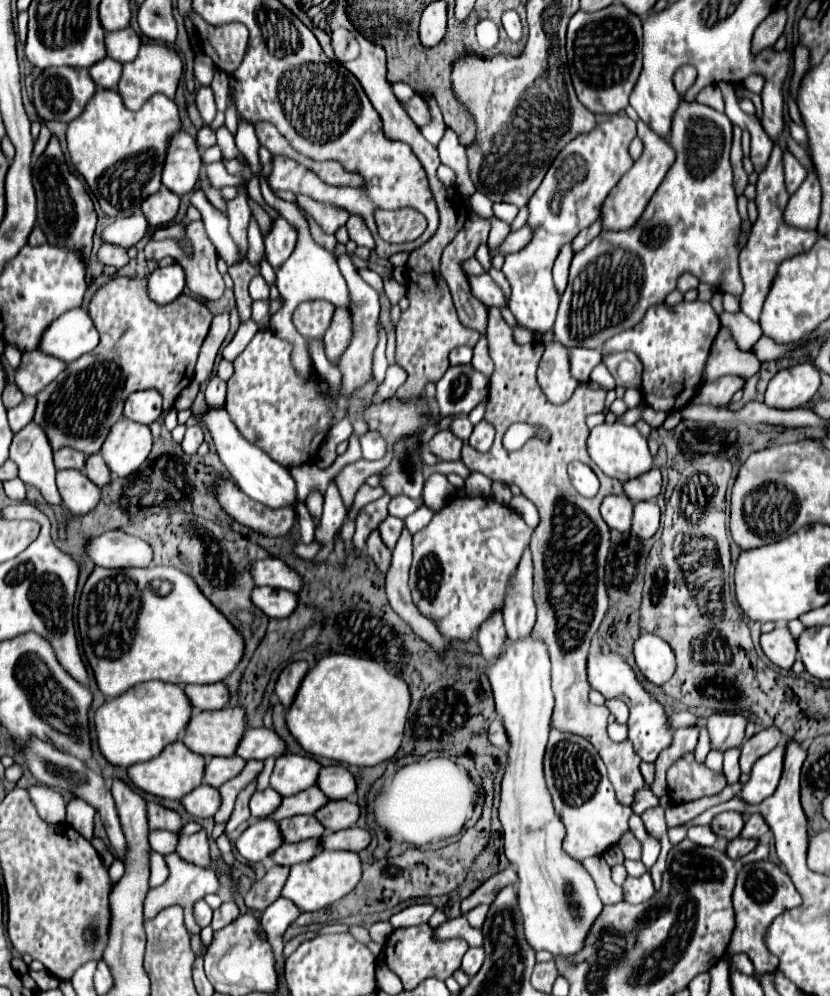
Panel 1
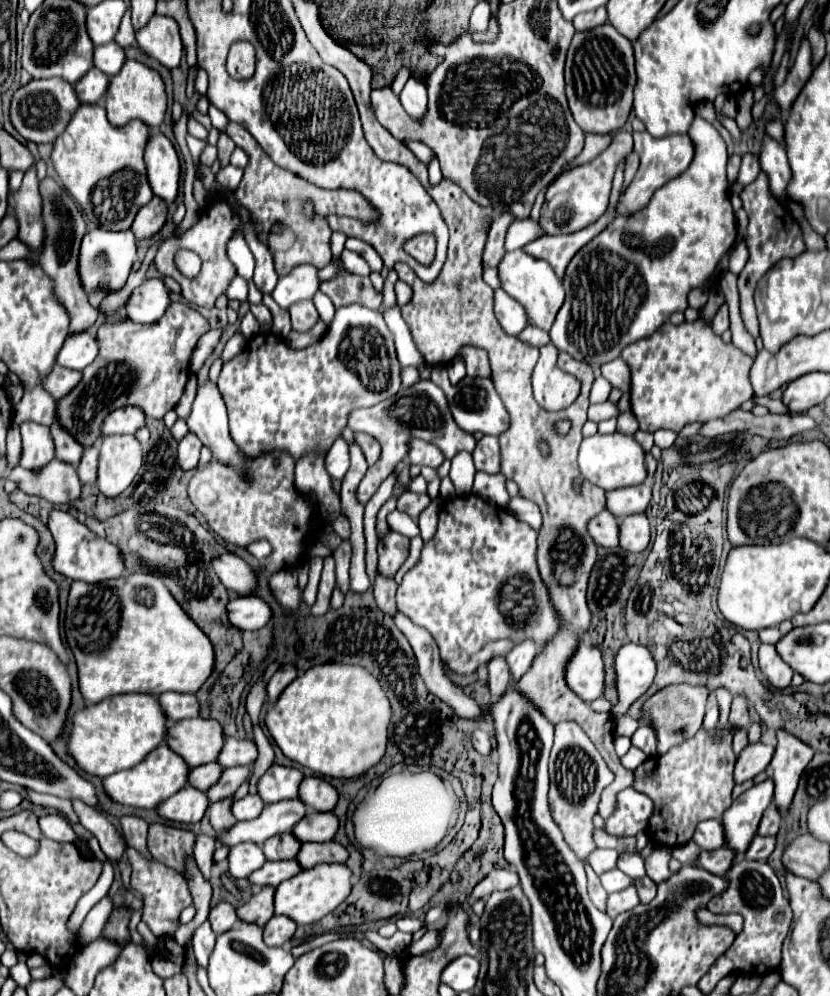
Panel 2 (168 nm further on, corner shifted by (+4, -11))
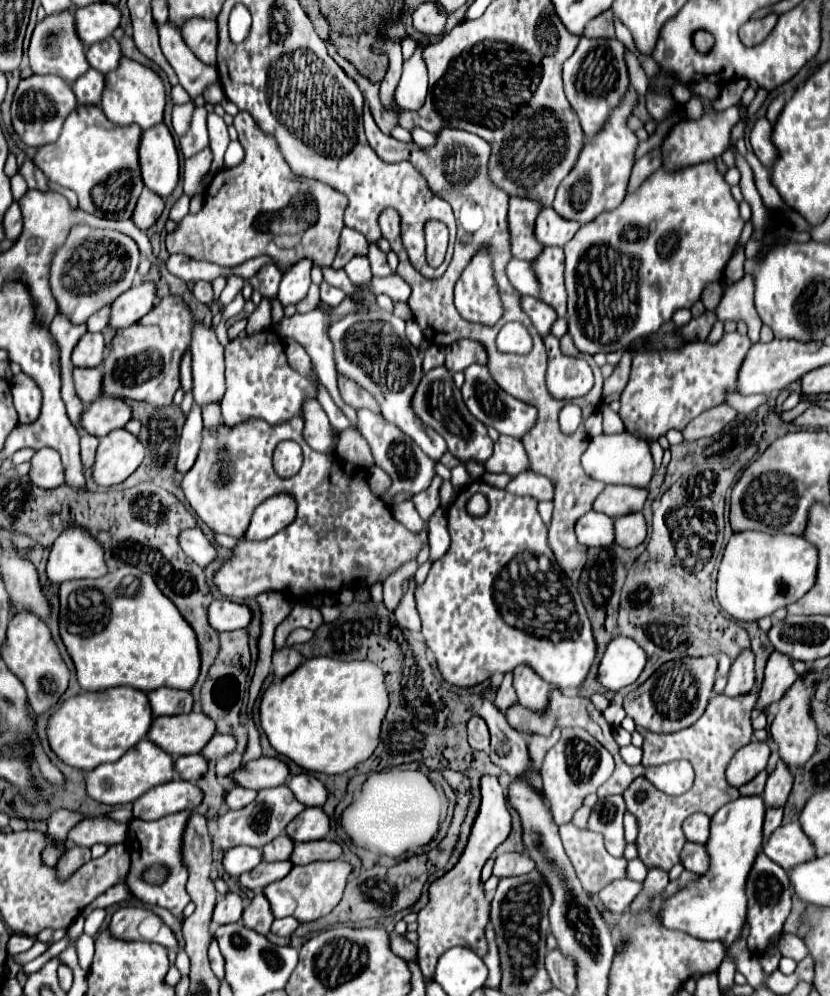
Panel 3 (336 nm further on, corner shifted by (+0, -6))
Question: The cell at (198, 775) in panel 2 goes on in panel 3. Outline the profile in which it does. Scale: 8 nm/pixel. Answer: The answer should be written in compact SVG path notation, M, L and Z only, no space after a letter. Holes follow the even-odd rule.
M182 755L174 761L174 769L178 771L180 779L196 783L206 773L206 759L202 755Z

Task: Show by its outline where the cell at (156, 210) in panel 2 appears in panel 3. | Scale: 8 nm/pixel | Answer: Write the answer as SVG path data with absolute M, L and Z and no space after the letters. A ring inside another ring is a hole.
M144 189L142 195L140 195L140 201L136 203L136 209L134 209L134 215L132 215L132 223L138 229L146 231L148 227L152 227L156 223L156 219L162 213L162 209L164 209L164 199L160 195Z

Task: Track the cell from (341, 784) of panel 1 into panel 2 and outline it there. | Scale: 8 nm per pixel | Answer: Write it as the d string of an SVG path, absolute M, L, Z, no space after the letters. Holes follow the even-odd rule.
M306 776L300 784L298 798L312 810L330 812L338 804L338 790L324 778Z

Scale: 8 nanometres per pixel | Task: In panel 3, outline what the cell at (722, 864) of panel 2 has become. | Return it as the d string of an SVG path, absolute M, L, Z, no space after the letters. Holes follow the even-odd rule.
M686 843L680 851L680 863L684 865L686 871L692 873L706 873L708 871L708 853L704 849L704 845L698 843Z

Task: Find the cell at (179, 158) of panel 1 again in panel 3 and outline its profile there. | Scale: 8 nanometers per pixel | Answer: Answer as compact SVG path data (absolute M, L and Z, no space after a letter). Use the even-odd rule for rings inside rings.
M158 123L148 131L142 131L138 147L138 163L144 185L160 197L168 197L180 175L178 151L166 123Z

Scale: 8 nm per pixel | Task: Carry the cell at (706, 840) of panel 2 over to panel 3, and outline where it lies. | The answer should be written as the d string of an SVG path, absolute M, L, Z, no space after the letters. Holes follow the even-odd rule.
M704 813L690 815L684 821L684 835L688 841L704 845L708 841L708 835L710 835L710 817Z

